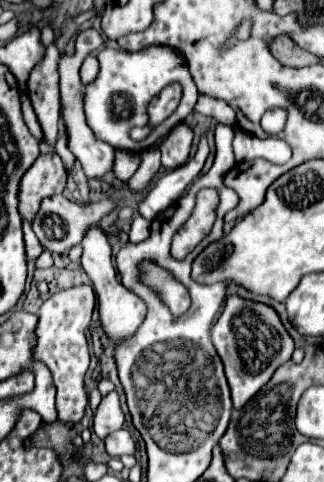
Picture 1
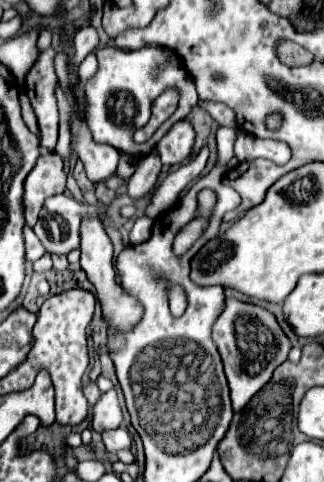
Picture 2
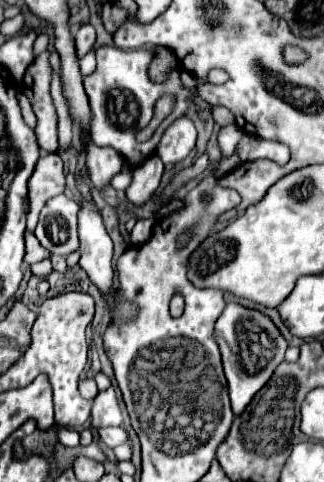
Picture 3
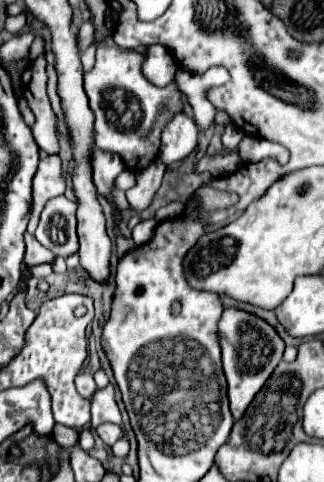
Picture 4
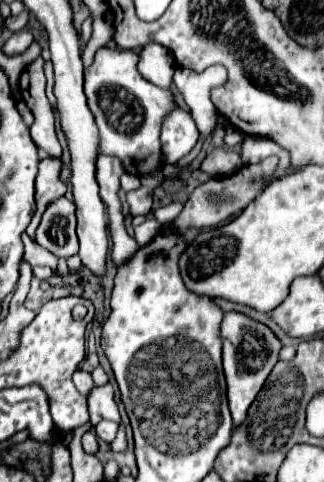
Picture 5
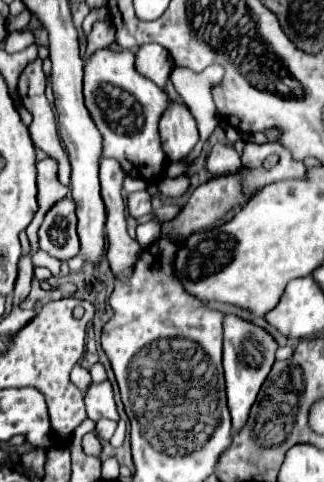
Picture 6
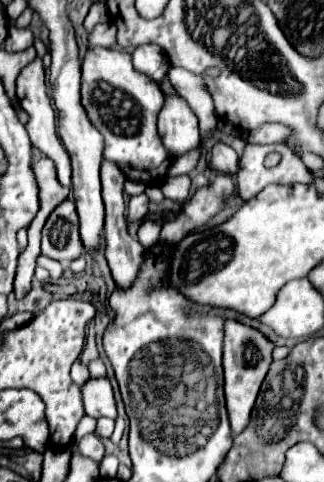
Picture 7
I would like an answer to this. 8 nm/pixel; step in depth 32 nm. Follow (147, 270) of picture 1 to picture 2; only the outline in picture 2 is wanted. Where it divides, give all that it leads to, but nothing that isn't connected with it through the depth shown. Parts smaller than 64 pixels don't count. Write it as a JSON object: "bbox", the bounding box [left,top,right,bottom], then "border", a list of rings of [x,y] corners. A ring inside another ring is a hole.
{"bbox":[168,286,186,316],"border":[[[174,286],[168,292],[168,302],[170,302],[170,312],[172,316],[182,316],[186,310],[186,294],[182,292],[180,286]]]}

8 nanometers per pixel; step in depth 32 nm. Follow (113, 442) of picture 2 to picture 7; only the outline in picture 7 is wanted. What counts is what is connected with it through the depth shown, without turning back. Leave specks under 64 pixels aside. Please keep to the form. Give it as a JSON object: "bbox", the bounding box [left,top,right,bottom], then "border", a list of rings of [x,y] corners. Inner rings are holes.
{"bbox":[96,418,114,438],"border":[[[100,418],[100,420],[98,420],[96,434],[98,434],[100,438],[110,438],[110,436],[112,436],[112,430],[114,430],[114,420],[112,420],[112,418]]]}

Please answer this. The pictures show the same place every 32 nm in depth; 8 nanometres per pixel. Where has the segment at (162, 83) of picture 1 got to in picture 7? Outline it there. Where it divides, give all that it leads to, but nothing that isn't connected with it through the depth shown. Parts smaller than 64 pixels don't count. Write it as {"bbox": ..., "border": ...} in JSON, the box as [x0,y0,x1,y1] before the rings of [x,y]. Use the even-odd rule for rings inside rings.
{"bbox":[80,48,172,186],"border":[[[88,48],[80,66],[80,96],[88,120],[104,136],[104,158],[118,164],[128,180],[138,180],[148,186],[160,186],[172,156],[158,138],[156,118],[162,108],[160,86],[132,66],[130,52],[110,48]]]}

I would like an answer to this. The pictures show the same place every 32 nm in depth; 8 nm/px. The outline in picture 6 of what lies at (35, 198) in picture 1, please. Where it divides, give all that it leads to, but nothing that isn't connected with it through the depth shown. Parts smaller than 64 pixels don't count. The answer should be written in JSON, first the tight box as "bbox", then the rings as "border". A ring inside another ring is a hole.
{"bbox":[26,158,68,254],"border":[[[52,158],[40,160],[36,164],[36,170],[38,170],[39,208],[34,220],[26,228],[26,234],[28,234],[28,240],[30,240],[30,254],[34,254],[38,250],[38,228],[40,228],[48,208],[52,208],[52,204],[60,202],[68,194],[68,188],[62,186],[60,180],[58,180],[58,164]]]}

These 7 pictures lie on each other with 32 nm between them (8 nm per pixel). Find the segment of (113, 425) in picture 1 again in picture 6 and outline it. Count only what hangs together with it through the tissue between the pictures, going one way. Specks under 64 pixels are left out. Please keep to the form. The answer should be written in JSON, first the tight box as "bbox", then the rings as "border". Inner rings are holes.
{"bbox":[84,380,118,422],"border":[[[108,380],[92,382],[84,392],[84,402],[86,402],[86,414],[94,422],[98,422],[100,418],[110,418],[118,422],[118,410],[116,410],[112,386]]]}

